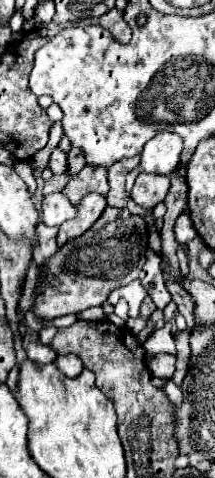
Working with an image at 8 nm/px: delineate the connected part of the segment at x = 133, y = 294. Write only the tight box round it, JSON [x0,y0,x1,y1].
[107,279,147,318]

